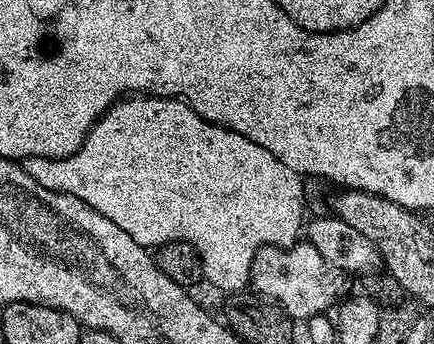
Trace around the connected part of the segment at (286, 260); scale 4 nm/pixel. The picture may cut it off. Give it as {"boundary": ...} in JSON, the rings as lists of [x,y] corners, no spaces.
{"boundary":[[[299,241],[289,248],[260,248],[253,257],[249,287],[256,296],[278,303],[292,320],[306,321],[315,315],[330,312],[340,302],[342,278],[344,276],[323,258],[312,243]]]}

